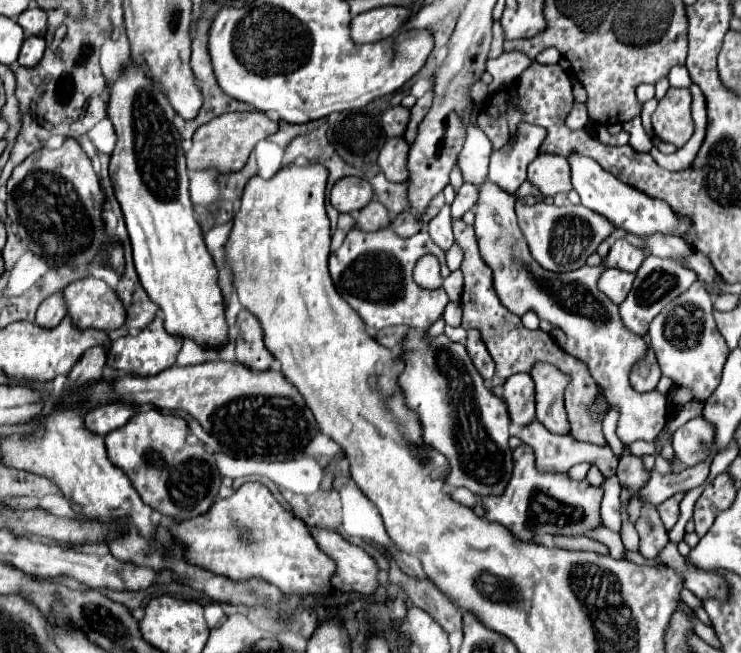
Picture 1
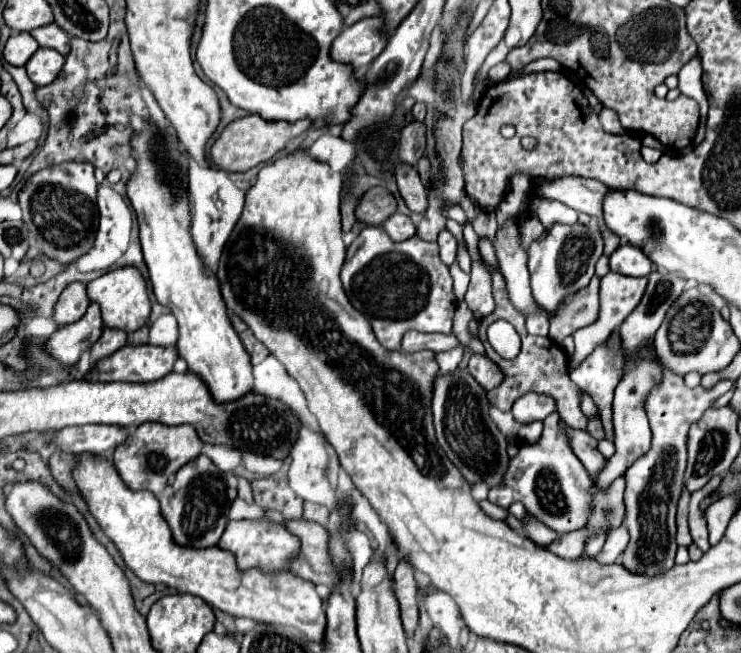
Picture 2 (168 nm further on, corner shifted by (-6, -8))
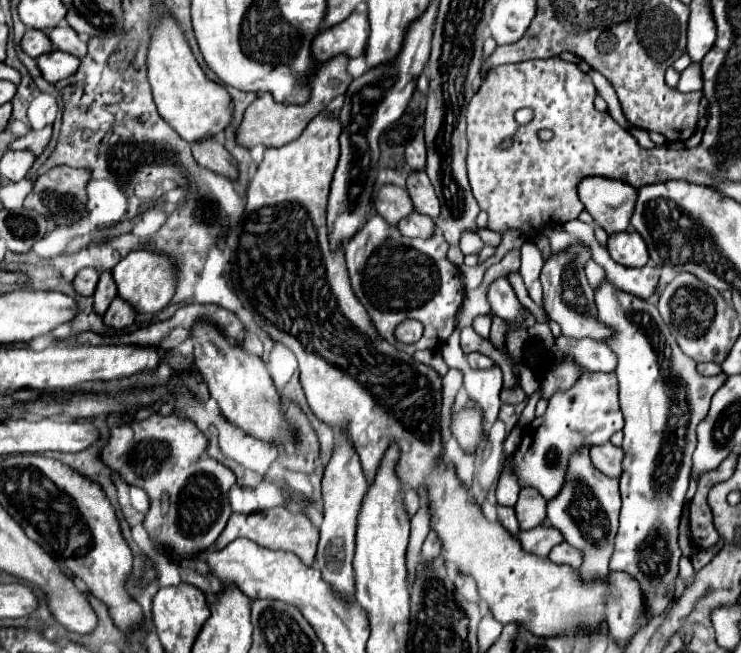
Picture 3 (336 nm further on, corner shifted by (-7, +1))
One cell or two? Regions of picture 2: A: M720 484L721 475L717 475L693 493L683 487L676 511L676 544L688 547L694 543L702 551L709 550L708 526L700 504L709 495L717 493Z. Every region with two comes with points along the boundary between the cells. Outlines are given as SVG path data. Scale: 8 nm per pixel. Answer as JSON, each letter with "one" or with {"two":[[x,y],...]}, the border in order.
{"A":{"two":[[690,493],[687,504],[687,526],[692,542]]}}

